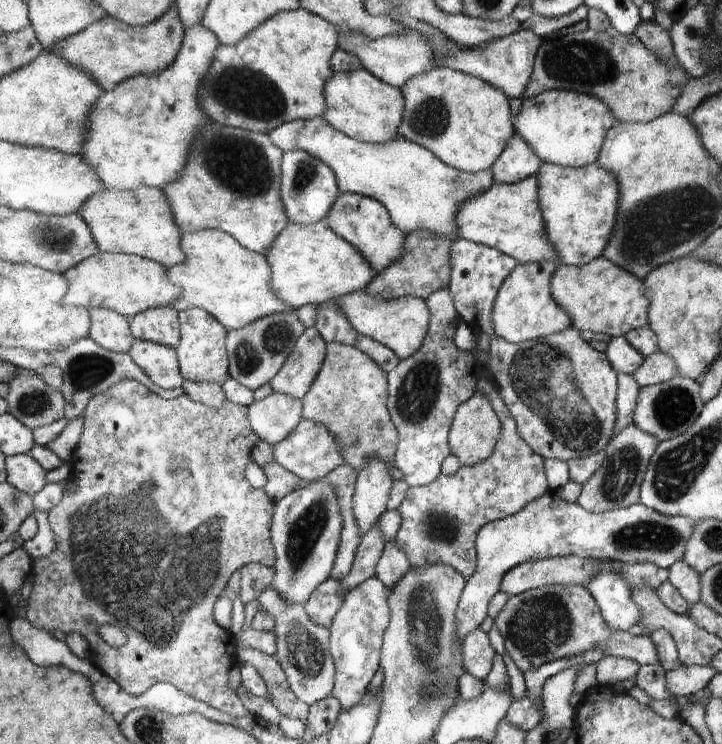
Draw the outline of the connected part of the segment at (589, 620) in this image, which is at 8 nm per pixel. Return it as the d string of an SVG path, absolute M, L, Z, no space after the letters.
M544 586L512 596L496 616L495 626L503 637L505 651L522 672L534 671L560 658L572 659L593 649L634 660L641 666L660 663L650 636L633 637L611 627L586 587Z

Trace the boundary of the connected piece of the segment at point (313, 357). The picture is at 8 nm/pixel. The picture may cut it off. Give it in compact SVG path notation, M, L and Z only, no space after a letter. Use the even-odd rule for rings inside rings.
M305 326L282 369L272 378L272 391L302 400L323 366L326 346L318 329Z

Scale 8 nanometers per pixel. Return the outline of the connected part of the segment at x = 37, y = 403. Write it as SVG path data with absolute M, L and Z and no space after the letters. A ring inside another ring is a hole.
M21 367L18 369L17 375L9 383L6 400L10 406L9 413L18 417L23 424L26 424L32 430L65 418L68 407L67 398L62 389L52 388L44 380L40 372Z

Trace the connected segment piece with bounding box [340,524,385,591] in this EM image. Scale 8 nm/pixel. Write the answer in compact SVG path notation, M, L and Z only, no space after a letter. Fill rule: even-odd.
M377 524L362 536L362 545L355 555L351 572L341 582L341 590L348 591L375 576L375 567L385 543Z

